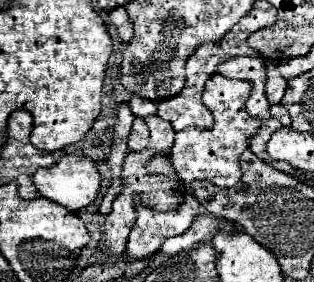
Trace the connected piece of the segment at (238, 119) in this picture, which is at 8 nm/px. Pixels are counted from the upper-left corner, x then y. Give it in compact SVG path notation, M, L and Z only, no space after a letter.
M220 74L212 76L202 94L202 102L208 106L208 110L214 116L214 124L206 130L182 130L176 132L176 140L172 146L170 160L184 184L190 184L194 180L208 180L220 188L234 188L240 178L240 166L238 158L248 148L248 138L254 136L254 130L258 130L260 120L250 118L244 110L244 102L250 94L252 86L244 80L230 80Z

